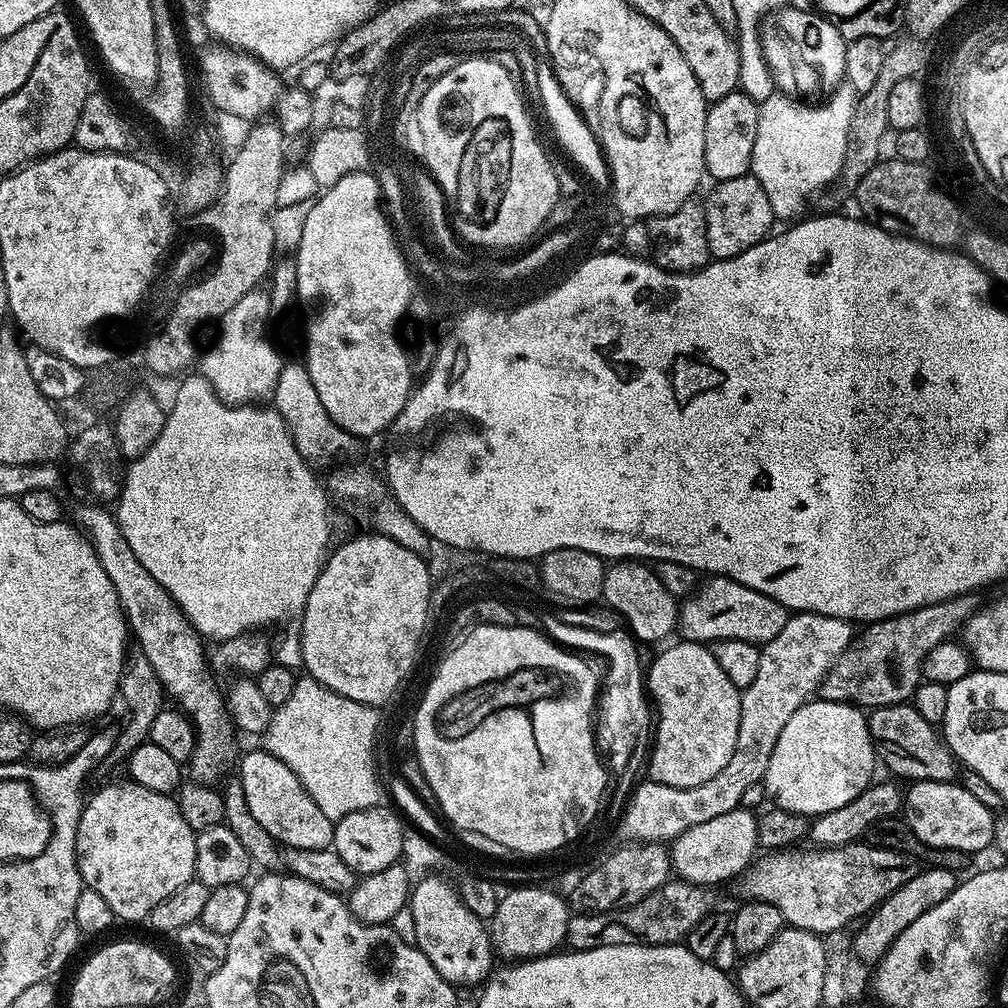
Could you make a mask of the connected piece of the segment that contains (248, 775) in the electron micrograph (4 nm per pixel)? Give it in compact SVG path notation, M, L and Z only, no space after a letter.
M263 750L248 752L240 760L238 777L250 814L278 845L298 850L332 847L333 820L326 818L326 814L318 810L318 802L314 802L314 798L306 794L302 782L298 782L298 774L294 774L294 770L286 766L286 762Z

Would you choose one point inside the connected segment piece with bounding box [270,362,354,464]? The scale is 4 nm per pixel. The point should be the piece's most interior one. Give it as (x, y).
(317, 437)

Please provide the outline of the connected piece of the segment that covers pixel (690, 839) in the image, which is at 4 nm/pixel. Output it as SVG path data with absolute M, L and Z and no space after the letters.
M739 806L710 822L699 823L686 830L670 844L672 872L689 884L717 886L723 880L735 881L753 863L758 852L756 839L757 813Z

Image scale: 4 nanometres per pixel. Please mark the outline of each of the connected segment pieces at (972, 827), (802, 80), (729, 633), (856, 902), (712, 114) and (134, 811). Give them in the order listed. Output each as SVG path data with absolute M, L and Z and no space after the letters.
M918 780L907 785L902 796L902 817L908 823L908 828L917 836L919 843L930 848L949 848L973 853L983 847L990 846L994 838L996 816L993 809L982 806L970 790L964 788L963 783L947 780L934 782L933 780Z
M791 6L777 8L764 18L760 26L760 45L777 89L800 98L831 93L844 80L840 47L845 43L839 27L816 10Z
M725 576L705 580L708 581L705 584L703 581L691 596L683 597L679 605L678 632L684 640L711 642L738 638L742 642L763 646L781 633L790 617L789 609L766 594L758 594L758 590L750 590L750 586L742 586Z
M864 843L843 844L837 848L812 846L809 847L809 852L776 850L771 854L764 854L764 857L761 855L739 879L740 892L745 901L757 900L770 902L770 906L778 906L785 925L817 934L836 932L839 928L846 927L851 920L859 921L867 917L877 904L894 894L898 886L910 882L910 878L914 878L922 870L921 861L915 855L907 856L906 853L895 852L892 848L875 848L872 844Z
M742 91L731 92L726 94L726 98L721 100L711 101L708 113L706 114L706 140L704 142L704 171L709 177L713 176L713 181L719 182L721 180L729 180L730 178L738 178L739 176L749 175L752 167L752 155L754 154L754 134L758 134L758 114L760 113L760 105L757 101L750 99L750 97Z
M131 782L108 784L89 795L84 802L82 818L78 822L76 861L81 881L87 887L98 890L106 898L113 917L120 920L147 921L150 910L162 902L162 898L174 894L178 886L186 886L196 875L196 833L186 826L186 818L178 810L171 795L146 790Z

